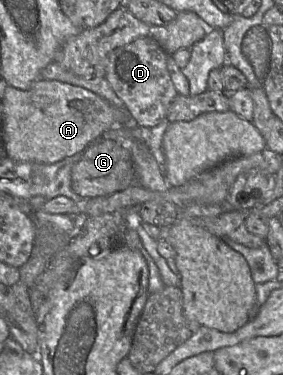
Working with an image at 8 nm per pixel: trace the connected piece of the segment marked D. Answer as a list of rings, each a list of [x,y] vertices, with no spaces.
[[[151,36],[118,47],[108,56],[106,78],[138,127],[150,128],[167,119],[168,109],[178,95],[167,68],[167,58],[166,51]]]

